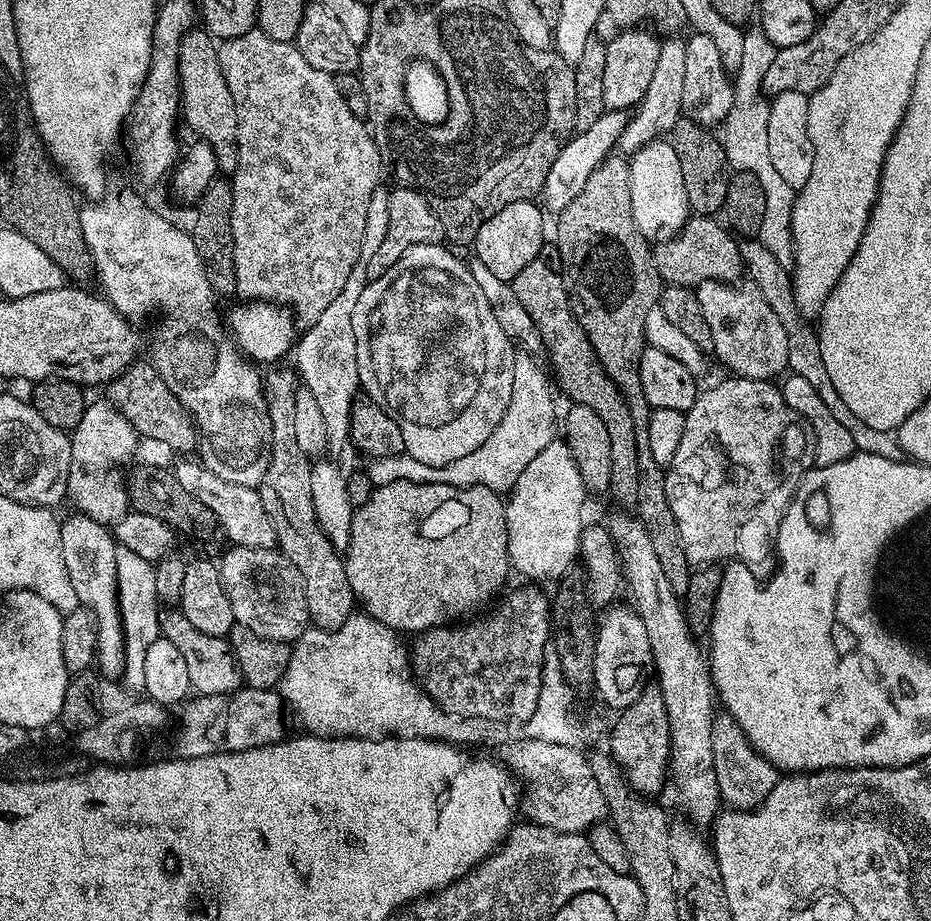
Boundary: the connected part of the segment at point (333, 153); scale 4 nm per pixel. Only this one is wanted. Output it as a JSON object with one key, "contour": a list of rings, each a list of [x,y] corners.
{"contour":[[[253,30],[238,38],[223,41],[218,47],[217,54],[222,74],[225,75],[226,84],[237,108],[238,164],[236,172],[230,176],[234,194],[230,226],[234,242],[235,295],[244,302],[266,300],[269,304],[281,305],[294,313],[294,319],[301,329],[306,329],[314,326],[314,322],[318,322],[318,317],[326,311],[326,306],[330,306],[330,302],[334,302],[334,298],[342,294],[342,286],[346,286],[346,278],[350,278],[350,270],[354,270],[354,262],[358,262],[358,254],[362,250],[362,234],[366,234],[366,209],[370,207],[370,198],[374,190],[382,184],[380,151],[367,123],[361,117],[359,120],[352,113],[351,106],[344,101],[344,96],[336,85],[337,77],[310,66],[295,43],[274,42],[274,38],[270,38],[266,33]]]}

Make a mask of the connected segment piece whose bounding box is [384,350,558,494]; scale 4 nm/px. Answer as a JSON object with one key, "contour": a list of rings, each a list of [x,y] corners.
{"contour":[[[523,350],[516,352],[513,389],[506,414],[494,428],[493,434],[477,450],[444,467],[429,466],[405,452],[388,455],[388,464],[384,464],[384,468],[388,468],[388,483],[406,481],[426,485],[452,485],[455,488],[480,485],[501,494],[510,492],[531,459],[555,439],[558,430],[558,412],[556,416],[550,392],[552,386],[547,373],[544,374],[535,360],[531,353]]]}

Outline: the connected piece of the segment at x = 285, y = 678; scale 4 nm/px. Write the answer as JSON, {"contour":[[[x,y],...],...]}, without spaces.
{"contour":[[[353,614],[342,622],[340,628],[317,628],[315,626],[305,627],[303,634],[291,645],[292,653],[290,662],[282,674],[278,685],[278,692],[282,697],[285,705],[294,715],[300,719],[301,729],[307,730],[313,736],[331,736],[333,734],[342,736],[365,736],[367,740],[375,740],[382,736],[417,736],[423,740],[446,740],[457,746],[472,746],[484,736],[485,721],[476,718],[464,718],[455,716],[438,707],[431,698],[424,693],[424,689],[414,679],[413,669],[410,667],[410,656],[404,653],[404,648],[400,645],[401,637],[393,628],[387,628],[382,622],[372,619],[367,614]]]}

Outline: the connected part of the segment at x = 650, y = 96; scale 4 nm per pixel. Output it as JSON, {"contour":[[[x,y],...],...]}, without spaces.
{"contour":[[[672,34],[660,45],[658,66],[654,66],[654,74],[650,77],[650,90],[646,90],[640,103],[631,113],[624,133],[618,141],[621,153],[631,154],[646,146],[652,140],[667,137],[672,127],[682,118],[682,89],[684,72],[686,71],[686,39],[683,35]]]}

